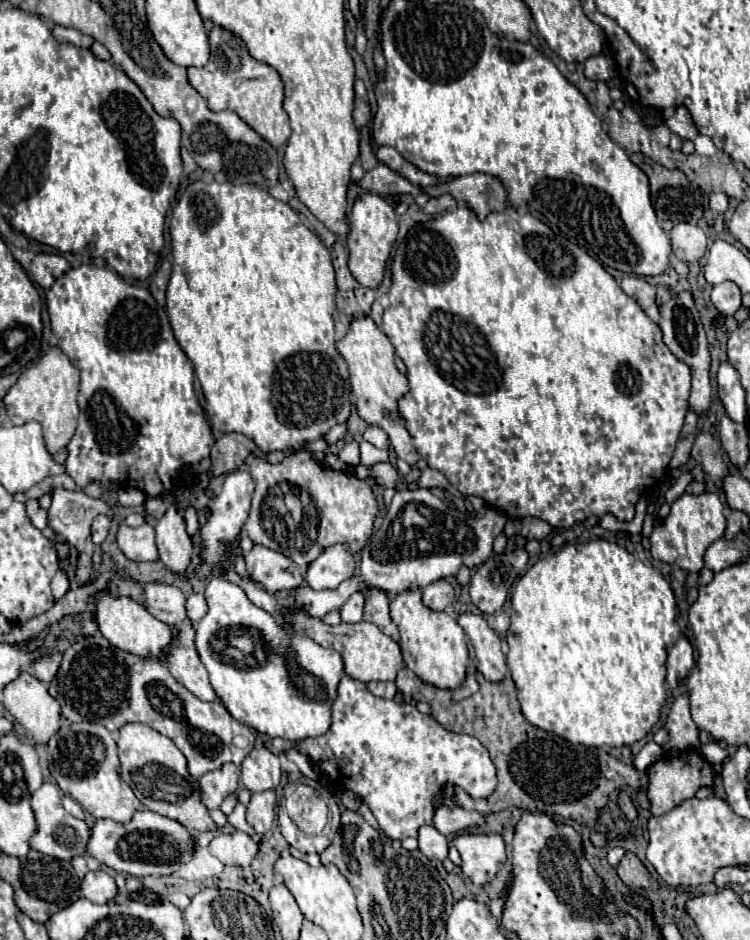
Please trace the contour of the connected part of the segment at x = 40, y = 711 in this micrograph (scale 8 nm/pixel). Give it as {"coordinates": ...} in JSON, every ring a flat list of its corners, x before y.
{"coordinates":[[20,673,12,683,4,687,2,705,10,711,10,715,32,735,36,743,46,743,60,729,60,707,56,707,56,699,48,695,48,685,40,683,30,673]]}

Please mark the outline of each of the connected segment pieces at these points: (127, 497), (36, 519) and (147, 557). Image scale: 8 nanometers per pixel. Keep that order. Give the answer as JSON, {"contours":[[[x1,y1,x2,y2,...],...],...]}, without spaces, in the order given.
{"contours":[[[120,489,118,499,120,499,120,505,124,507,138,507,146,501,146,497,140,495,140,491,132,491,132,489]],[[28,499,26,501,26,511,28,511,28,517,32,519,32,523,38,529,46,529,48,527,48,513,38,505,38,499]],[[122,523,116,535,116,543,130,561,156,561,158,559,158,551,154,543,154,529,148,523,136,529]]]}

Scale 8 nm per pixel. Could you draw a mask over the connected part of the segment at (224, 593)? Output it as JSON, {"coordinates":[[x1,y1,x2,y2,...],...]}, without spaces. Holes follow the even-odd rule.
{"coordinates":[[220,577,210,579,210,583,206,585,204,591,206,603,208,603,208,613,200,619,200,623,196,625,196,649,198,655,202,659,202,663,206,665,208,673,210,673,210,683,214,687,214,691,218,693,218,697,222,699,222,703,226,705,228,713,244,723,250,725,252,729,266,733,270,737,282,737,282,739,290,739,290,741,304,741,308,737,320,737,328,731,330,723,332,723,332,705,338,699,338,683,344,675,344,661,342,655,336,649,326,649,322,645,318,645,314,639,308,639,304,635,298,635,296,631,288,631,282,625,276,623,276,619,266,613,264,609,252,605,248,601,248,597,244,595,244,591],[226,627,256,627,260,629,264,643,268,647,268,661,262,667,254,667,254,669,244,669,238,667,238,661,234,657,230,657,228,649,228,641,226,641],[286,653,294,653,298,655,298,669,290,671,286,667]]}

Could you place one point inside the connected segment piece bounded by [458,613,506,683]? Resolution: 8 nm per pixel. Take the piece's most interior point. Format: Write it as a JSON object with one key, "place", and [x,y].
{"place":[491,661]}

